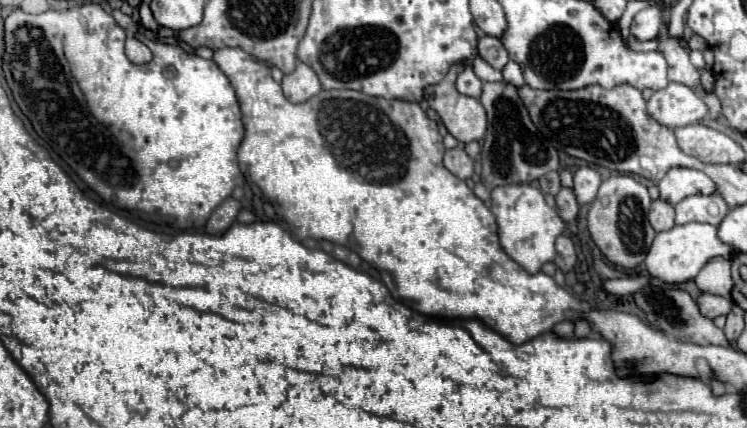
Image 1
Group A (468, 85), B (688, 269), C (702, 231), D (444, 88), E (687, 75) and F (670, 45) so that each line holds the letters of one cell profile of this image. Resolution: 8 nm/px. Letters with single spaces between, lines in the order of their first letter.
A
B C
D
E F

